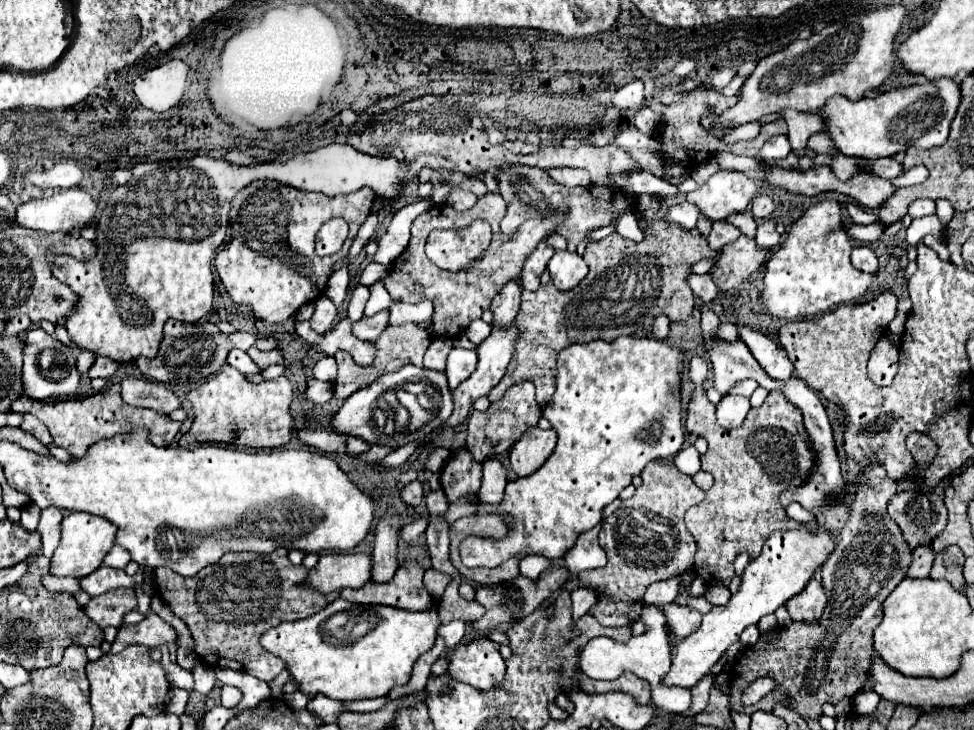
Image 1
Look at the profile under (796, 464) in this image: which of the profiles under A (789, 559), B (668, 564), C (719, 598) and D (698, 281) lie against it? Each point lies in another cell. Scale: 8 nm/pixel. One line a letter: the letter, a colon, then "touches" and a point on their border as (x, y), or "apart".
A: touches (770, 536)
B: touches (689, 530)
C: touches (717, 585)
D: apart

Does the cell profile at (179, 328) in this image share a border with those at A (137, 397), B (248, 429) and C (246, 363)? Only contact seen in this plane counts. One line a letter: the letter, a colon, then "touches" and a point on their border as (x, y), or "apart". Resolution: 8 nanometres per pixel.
A: touches (155, 381)
B: touches (211, 375)
C: touches (234, 348)

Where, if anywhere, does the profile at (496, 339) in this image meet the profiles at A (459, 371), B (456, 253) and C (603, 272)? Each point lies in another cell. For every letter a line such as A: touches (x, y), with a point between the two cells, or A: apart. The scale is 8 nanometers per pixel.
A: touches (471, 373)
B: apart
C: touches (510, 360)

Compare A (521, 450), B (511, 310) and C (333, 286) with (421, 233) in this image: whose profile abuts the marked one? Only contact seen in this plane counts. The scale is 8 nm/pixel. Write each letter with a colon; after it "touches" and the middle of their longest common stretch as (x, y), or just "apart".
A: apart
B: touches (501, 287)
C: apart

